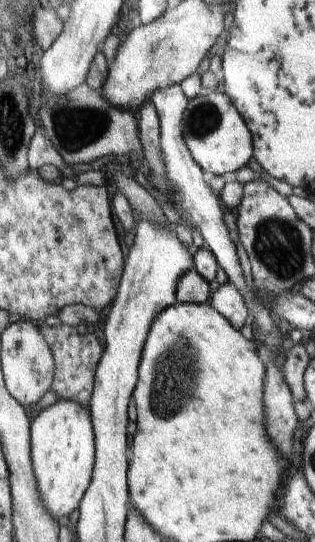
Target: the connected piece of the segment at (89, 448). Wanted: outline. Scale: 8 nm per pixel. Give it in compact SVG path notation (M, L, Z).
M58 400L43 409L31 422L31 462L37 494L55 522L79 507L92 480L95 465L95 440L91 416L73 400Z

